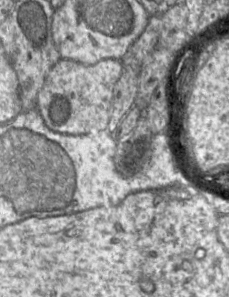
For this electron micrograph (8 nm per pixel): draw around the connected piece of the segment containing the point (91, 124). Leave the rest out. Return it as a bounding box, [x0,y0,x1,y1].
[36,59,124,135]

